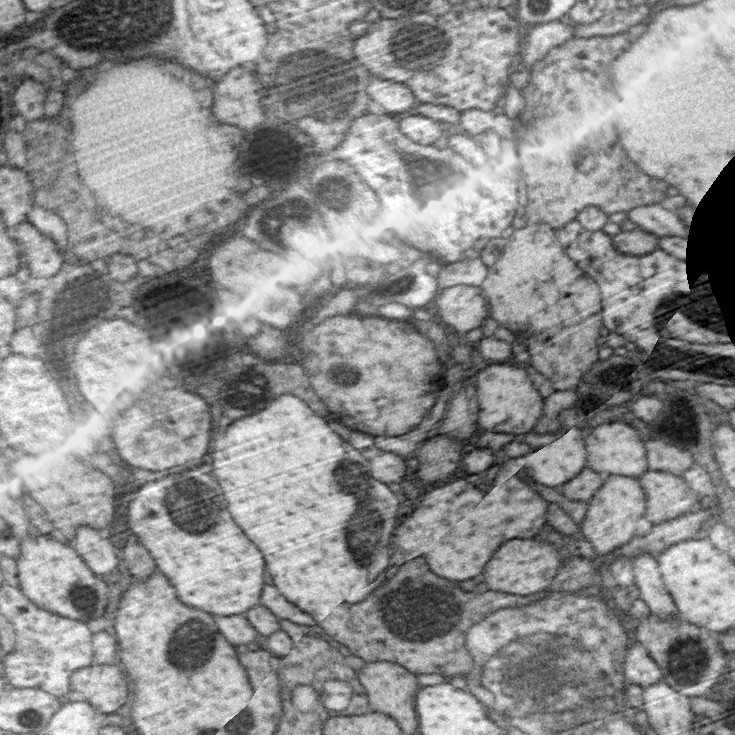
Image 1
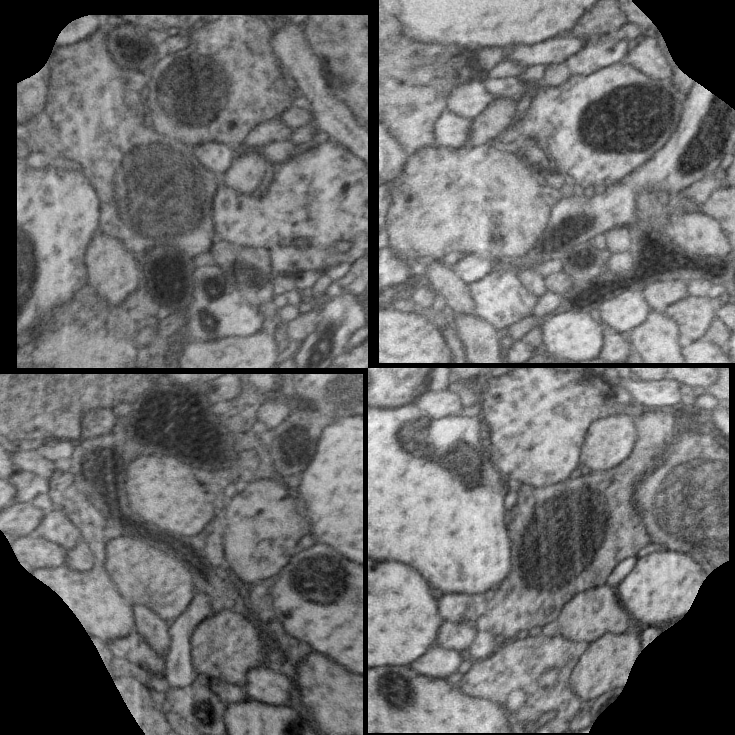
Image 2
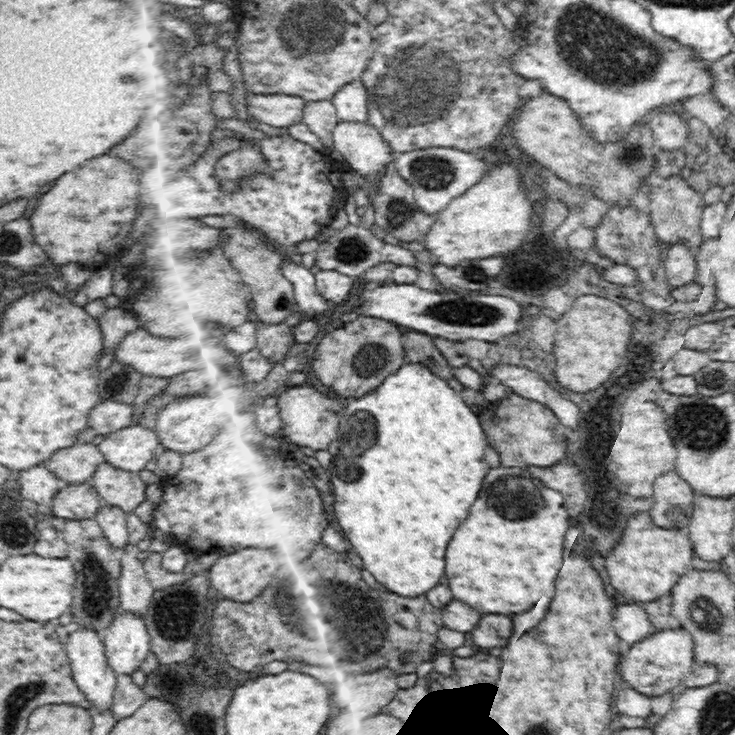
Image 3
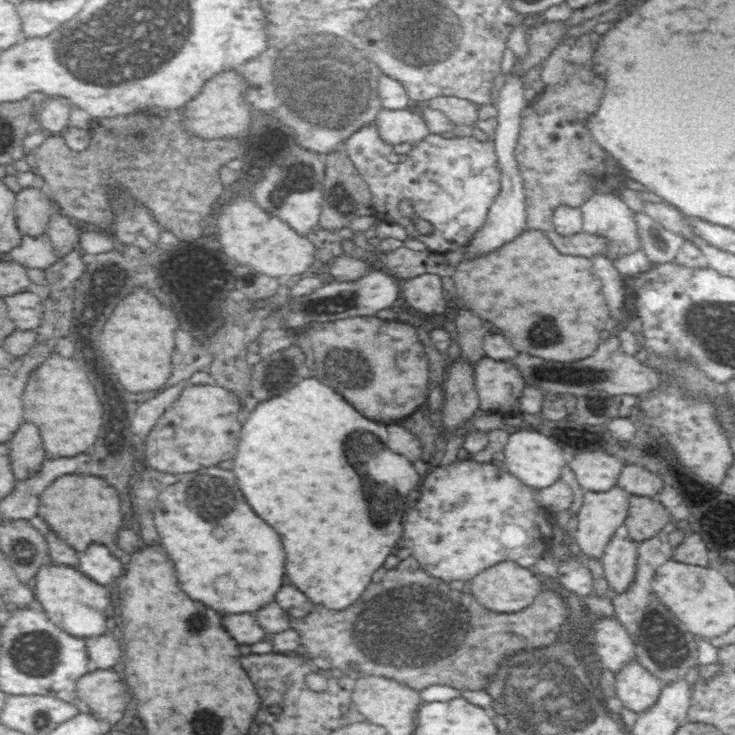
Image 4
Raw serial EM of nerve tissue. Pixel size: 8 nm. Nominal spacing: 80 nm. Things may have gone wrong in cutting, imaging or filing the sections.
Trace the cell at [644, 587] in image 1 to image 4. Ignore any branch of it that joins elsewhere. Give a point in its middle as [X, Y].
[619, 562]

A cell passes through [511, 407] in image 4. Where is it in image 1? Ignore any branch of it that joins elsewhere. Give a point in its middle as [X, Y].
[508, 403]

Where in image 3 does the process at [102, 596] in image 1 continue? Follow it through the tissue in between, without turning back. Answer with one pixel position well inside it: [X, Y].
[652, 668]

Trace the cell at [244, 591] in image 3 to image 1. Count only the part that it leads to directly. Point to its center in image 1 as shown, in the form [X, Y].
[524, 567]

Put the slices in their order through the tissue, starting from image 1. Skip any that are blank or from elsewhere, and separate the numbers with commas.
1, 2, 4, 3

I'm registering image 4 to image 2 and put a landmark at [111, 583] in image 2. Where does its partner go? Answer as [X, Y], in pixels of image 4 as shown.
[21, 384]

